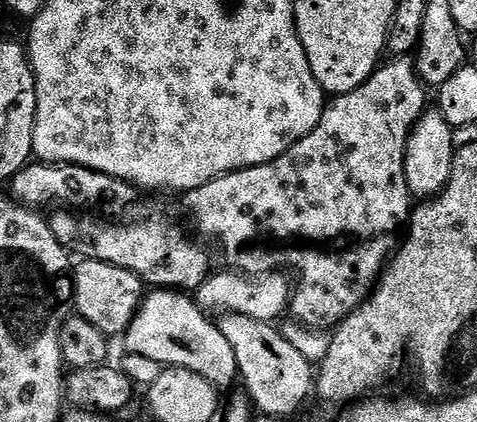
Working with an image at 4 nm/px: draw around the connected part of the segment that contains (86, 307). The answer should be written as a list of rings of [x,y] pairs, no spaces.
[[[82,258],[73,265],[72,283],[74,285],[74,307],[79,317],[102,331],[107,338],[114,338],[114,336],[118,338],[129,331],[130,324],[144,299],[142,279],[132,274],[132,270],[112,266],[103,260]]]

